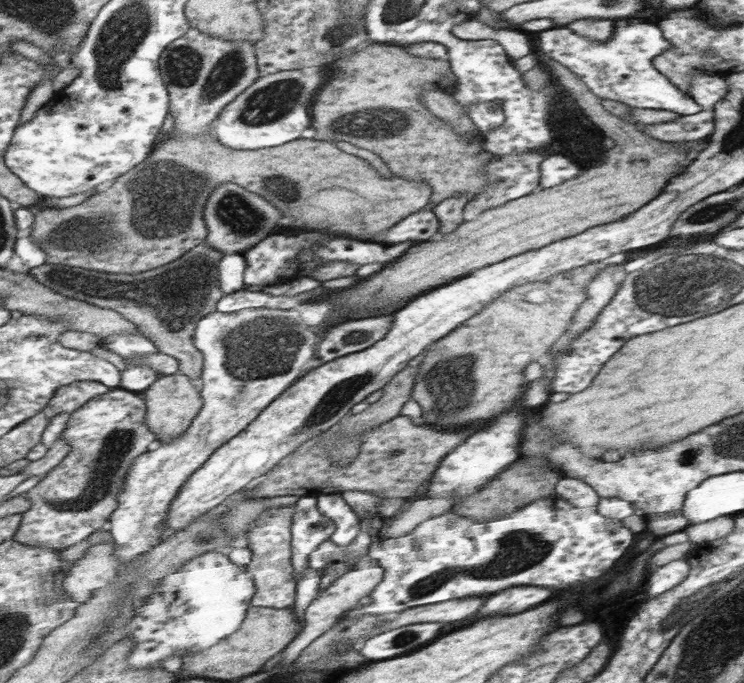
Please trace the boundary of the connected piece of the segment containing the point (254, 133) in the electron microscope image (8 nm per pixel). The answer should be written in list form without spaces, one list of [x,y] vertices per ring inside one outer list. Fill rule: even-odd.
[[[322,67],[316,68],[316,74],[304,74],[302,69],[280,71],[268,76],[258,78],[252,87],[248,87],[243,94],[237,96],[212,126],[212,134],[218,142],[234,150],[256,150],[256,148],[270,148],[270,146],[280,146],[284,142],[300,138],[302,130],[310,126],[310,104],[314,98],[314,92],[320,88],[324,82],[326,74],[322,74]]]

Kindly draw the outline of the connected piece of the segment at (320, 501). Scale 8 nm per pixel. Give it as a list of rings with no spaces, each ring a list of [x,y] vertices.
[[[321,491],[316,495],[318,511],[328,518],[332,518],[336,529],[332,533],[331,541],[346,548],[360,532],[360,518],[341,498],[341,493]]]

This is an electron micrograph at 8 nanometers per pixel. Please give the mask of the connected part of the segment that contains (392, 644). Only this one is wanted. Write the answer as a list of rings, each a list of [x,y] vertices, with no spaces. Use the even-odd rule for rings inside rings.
[[[434,622],[434,624],[412,624],[412,626],[388,630],[384,634],[370,638],[360,652],[368,660],[388,660],[388,658],[404,656],[438,638],[442,628],[444,624]]]

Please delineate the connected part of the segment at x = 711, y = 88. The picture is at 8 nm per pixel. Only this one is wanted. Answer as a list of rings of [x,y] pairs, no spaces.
[[[712,74],[696,76],[690,84],[690,94],[698,104],[702,105],[703,110],[712,109],[726,98],[728,92],[728,81]]]

